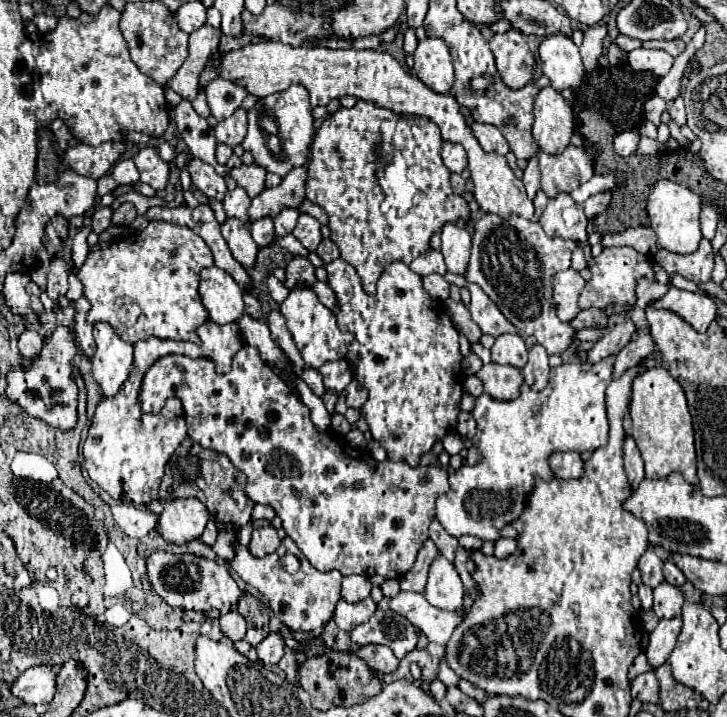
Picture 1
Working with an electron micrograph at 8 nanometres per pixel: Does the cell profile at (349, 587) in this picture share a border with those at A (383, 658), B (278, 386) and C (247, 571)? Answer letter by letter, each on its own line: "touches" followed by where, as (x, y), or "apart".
A: apart
B: touches (357, 573)
C: touches (341, 587)

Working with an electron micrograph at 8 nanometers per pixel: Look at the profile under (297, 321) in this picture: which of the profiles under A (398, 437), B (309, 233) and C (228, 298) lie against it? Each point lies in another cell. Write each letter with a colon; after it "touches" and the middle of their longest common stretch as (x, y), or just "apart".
A: touches (343, 331)
B: apart
C: apart

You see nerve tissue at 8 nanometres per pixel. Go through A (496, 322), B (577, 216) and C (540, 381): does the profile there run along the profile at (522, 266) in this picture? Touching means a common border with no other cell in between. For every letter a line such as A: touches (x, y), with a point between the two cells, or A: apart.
A: touches (492, 301)
B: touches (556, 235)
C: touches (542, 346)

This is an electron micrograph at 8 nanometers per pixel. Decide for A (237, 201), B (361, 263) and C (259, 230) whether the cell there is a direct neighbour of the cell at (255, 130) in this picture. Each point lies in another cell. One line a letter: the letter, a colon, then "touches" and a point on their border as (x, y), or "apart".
A: apart
B: touches (310, 147)
C: apart

